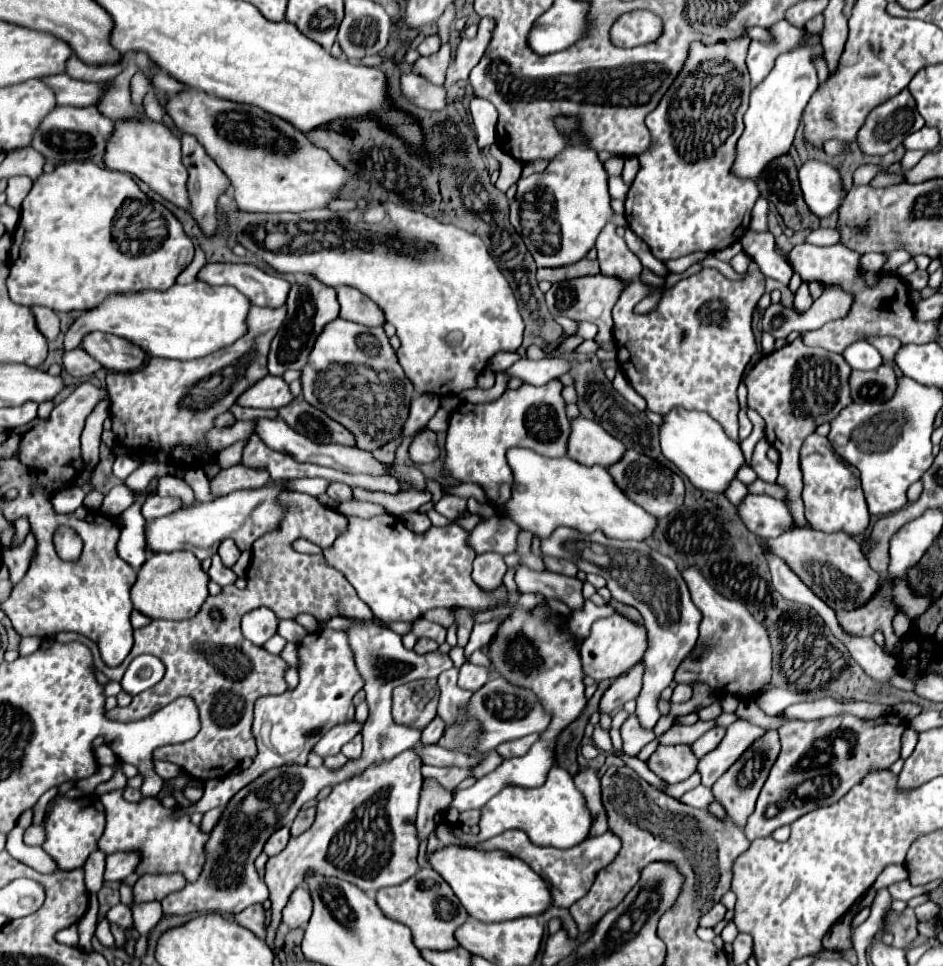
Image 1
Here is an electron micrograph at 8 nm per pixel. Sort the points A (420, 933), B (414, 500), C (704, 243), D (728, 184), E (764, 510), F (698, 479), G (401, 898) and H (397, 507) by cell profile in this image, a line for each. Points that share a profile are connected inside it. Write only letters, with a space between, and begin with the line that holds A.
A G
B H
C D
E
F

